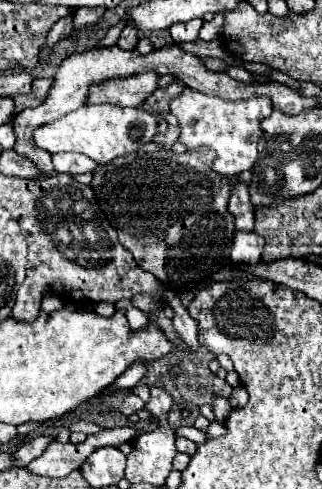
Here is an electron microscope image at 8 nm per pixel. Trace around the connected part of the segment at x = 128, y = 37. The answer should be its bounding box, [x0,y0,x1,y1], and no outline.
[118,24,138,50]

